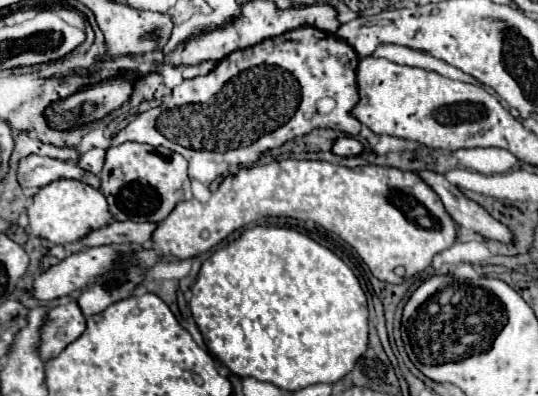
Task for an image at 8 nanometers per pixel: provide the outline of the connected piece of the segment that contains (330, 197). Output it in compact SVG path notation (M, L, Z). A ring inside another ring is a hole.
M279 160L265 166L251 166L241 168L237 174L227 176L219 188L211 194L207 204L201 204L199 200L191 198L187 202L179 202L175 210L155 226L151 236L151 246L121 246L119 258L115 260L113 270L107 276L93 278L91 284L81 292L77 304L83 310L83 316L89 318L107 306L129 298L135 294L135 290L145 282L147 270L155 264L167 264L173 260L185 260L195 258L205 252L209 252L213 246L217 246L221 240L225 240L231 232L237 228L243 228L249 222L255 222L265 216L289 216L297 220L313 220L315 224L323 226L325 230L337 234L347 244L351 244L361 260L369 266L371 274L383 282L401 284L405 278L423 272L433 256L445 248L449 248L455 242L455 222L447 216L439 196L415 174L415 172L401 172L397 168L383 168L383 166L357 166L357 168L345 168L339 164L329 162L315 162L315 160ZM397 268L403 268L403 276L397 274Z

